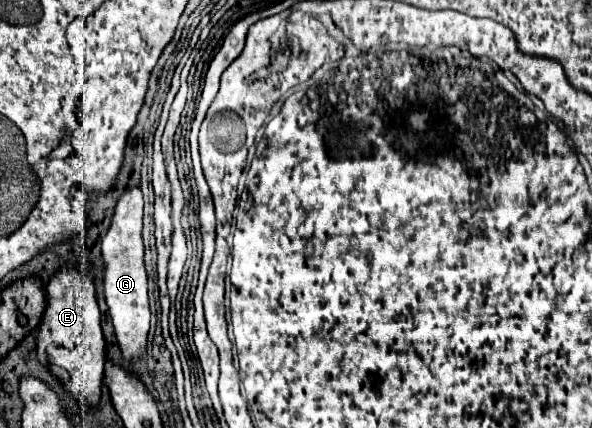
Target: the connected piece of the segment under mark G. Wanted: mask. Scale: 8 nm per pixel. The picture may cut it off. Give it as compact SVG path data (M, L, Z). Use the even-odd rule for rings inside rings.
M129 188L119 198L107 236L103 238L105 258L105 300L115 326L115 336L125 364L133 367L143 353L149 332L148 277L145 272L145 248L141 240L143 228L143 194L139 188Z

